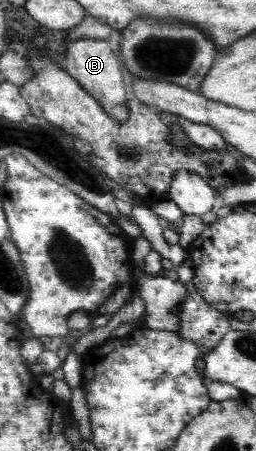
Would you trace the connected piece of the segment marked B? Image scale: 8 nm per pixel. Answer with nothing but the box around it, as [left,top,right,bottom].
[59,39,129,123]

